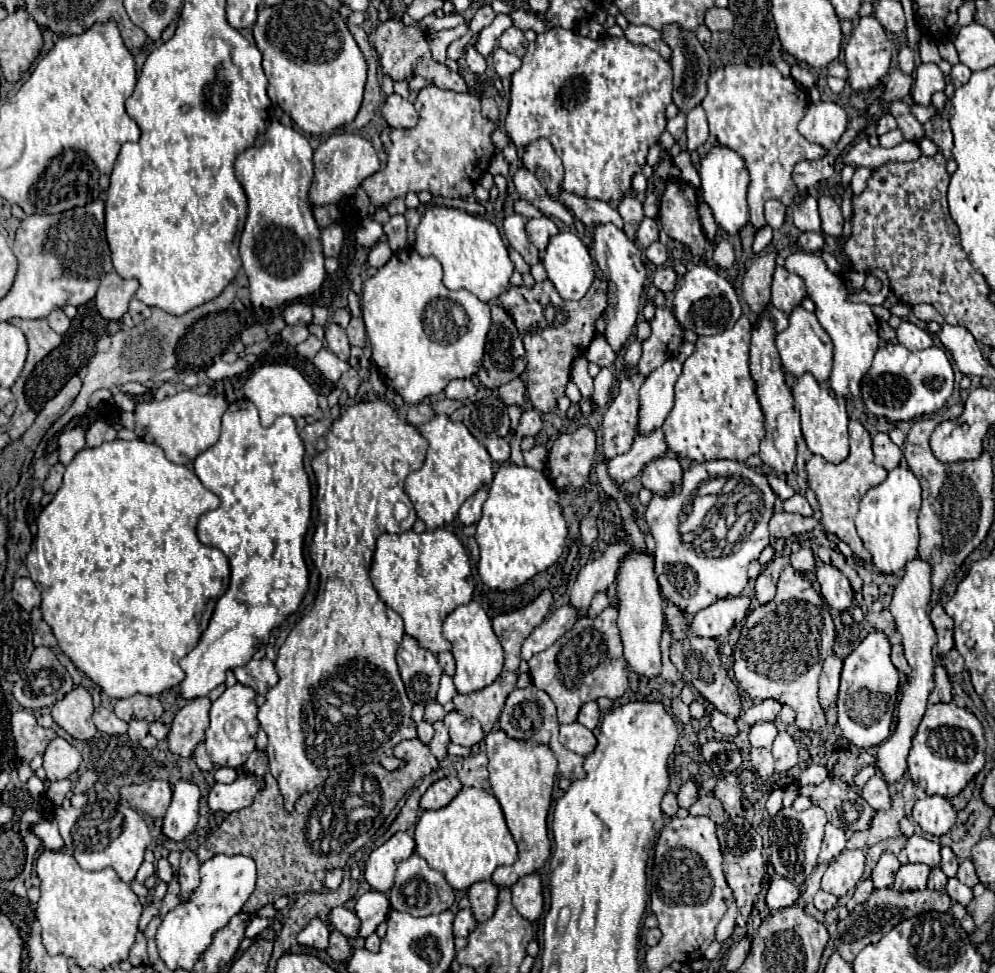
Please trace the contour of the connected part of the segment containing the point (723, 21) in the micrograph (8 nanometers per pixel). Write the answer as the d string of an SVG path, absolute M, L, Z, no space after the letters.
M712 7L706 11L706 25L710 31L730 31L734 23L734 17L728 9Z

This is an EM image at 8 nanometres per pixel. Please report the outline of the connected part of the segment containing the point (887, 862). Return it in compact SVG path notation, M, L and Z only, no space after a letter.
M886 851L882 853L882 857L878 859L874 871L872 871L872 881L874 881L874 887L890 887L894 885L894 875L900 867L900 861L894 853Z

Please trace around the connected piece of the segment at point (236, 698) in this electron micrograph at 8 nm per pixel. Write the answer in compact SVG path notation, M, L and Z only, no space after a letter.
M236 683L234 687L228 687L214 703L210 709L210 727L206 731L206 749L208 755L212 757L212 763L218 767L242 767L246 757L254 751L256 747L256 731L258 731L258 721L256 721L256 693L250 687L244 687Z

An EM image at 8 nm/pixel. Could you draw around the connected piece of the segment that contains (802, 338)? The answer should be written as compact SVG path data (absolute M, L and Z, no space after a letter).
M800 305L794 307L794 311L788 315L788 321L790 321L788 329L784 329L782 333L776 335L776 349L780 353L784 371L792 373L794 377L812 373L818 383L826 381L830 377L830 369L832 369L832 341L830 341L828 333L822 329L816 315L806 311Z

